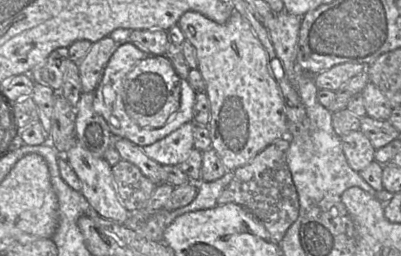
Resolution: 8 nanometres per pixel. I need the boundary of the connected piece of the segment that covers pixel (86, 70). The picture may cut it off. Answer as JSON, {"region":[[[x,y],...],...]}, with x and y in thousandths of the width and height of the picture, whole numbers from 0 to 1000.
{"region":[[[272,141],[229,168],[219,207],[197,250],[207,359],[234,363],[292,176],[294,168]]]}

